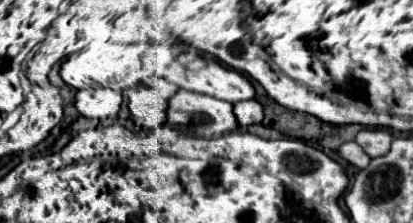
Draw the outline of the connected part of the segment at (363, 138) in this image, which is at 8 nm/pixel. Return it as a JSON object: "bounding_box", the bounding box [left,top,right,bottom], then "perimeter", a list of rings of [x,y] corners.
{"bounding_box":[356,127,392,157],"perimeter":[[[376,127],[376,129],[362,129],[356,135],[356,143],[362,145],[366,149],[366,153],[370,157],[380,157],[384,153],[388,153],[390,145],[392,145],[392,133],[386,127]]]}

